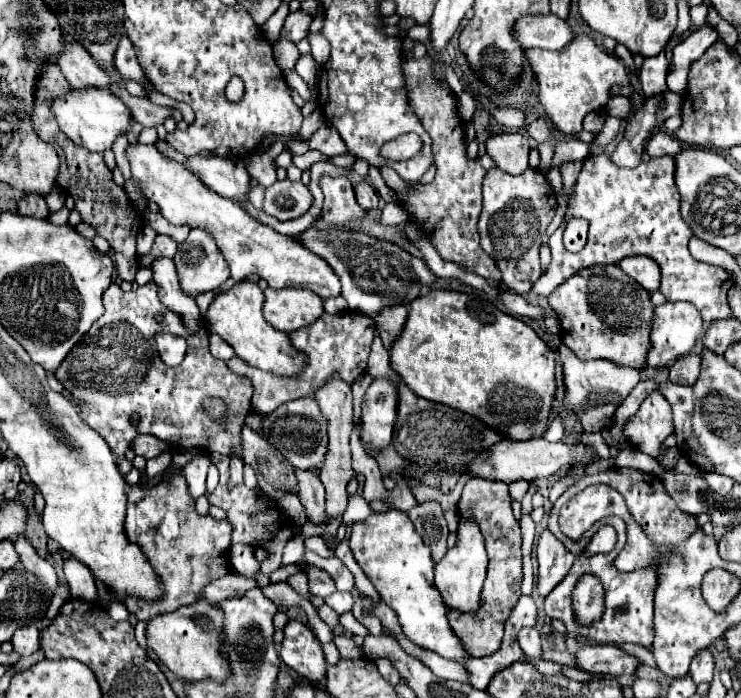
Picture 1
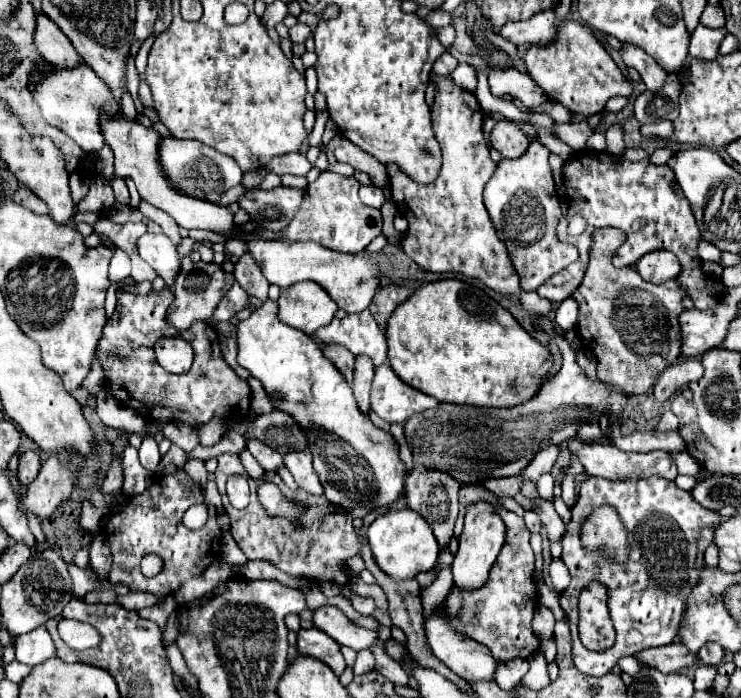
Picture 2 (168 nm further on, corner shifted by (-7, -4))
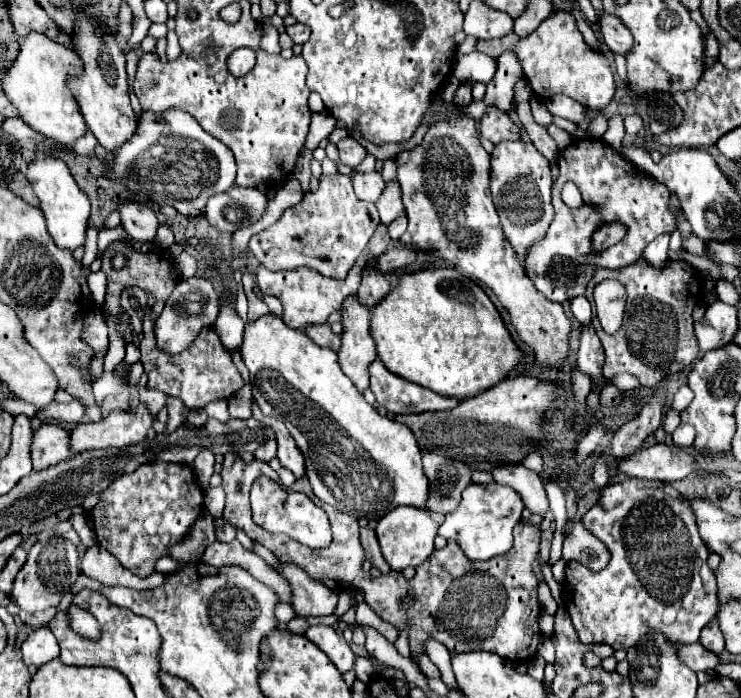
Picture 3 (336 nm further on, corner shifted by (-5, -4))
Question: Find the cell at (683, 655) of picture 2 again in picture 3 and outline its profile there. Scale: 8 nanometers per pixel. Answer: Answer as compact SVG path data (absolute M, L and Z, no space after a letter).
M689 644L689 646L679 646L677 648L677 658L689 666L693 672L699 670L711 670L719 664L717 654L705 650L701 644Z

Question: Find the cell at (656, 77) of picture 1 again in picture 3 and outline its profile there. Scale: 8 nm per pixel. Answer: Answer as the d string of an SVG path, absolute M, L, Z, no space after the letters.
M603 14L601 34L603 34L605 44L611 48L613 54L627 56L633 50L633 36L631 36L631 32L615 16Z

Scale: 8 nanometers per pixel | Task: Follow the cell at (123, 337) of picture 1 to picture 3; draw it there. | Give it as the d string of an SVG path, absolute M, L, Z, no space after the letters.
M129 292L129 298L135 302L135 310L143 312L143 340L139 342L139 350L141 364L147 374L147 388L161 390L167 396L177 396L191 410L205 408L213 400L229 400L239 388L243 388L243 378L233 366L231 354L225 350L213 328L203 328L187 350L171 356L157 346L155 318L151 316L151 306L141 306L139 298L133 292Z

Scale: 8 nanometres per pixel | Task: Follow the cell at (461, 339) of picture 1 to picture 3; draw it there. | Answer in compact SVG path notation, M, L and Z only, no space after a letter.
M453 268L421 270L403 276L375 308L371 316L371 336L377 344L379 358L397 376L411 380L447 398L471 398L493 388L523 360L525 352L513 342L501 314L477 282Z

